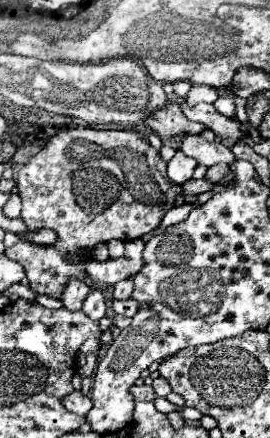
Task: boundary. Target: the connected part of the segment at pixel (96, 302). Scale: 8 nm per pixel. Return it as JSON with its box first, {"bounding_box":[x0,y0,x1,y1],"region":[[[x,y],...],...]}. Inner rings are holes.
{"bounding_box":[82,290,106,322],"region":[[[92,290],[92,292],[88,294],[88,298],[86,298],[82,310],[84,310],[84,314],[88,314],[90,320],[98,322],[98,320],[106,314],[106,304],[104,304],[102,292],[100,292],[100,290]]]}

